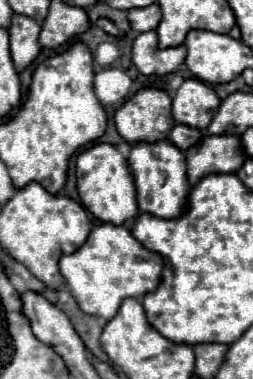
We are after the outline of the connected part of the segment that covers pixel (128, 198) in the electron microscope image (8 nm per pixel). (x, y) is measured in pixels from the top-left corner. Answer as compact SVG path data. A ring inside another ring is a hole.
M94 144L76 158L76 188L84 208L102 222L122 224L138 214L136 188L126 158L112 144Z

